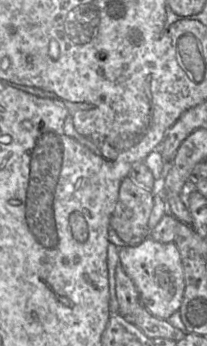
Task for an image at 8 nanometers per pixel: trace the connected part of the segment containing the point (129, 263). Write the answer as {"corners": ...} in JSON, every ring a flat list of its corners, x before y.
{"corners":[[147,237,141,243,118,248,119,261,139,292,140,302,153,316,168,319,181,305,185,281,179,250,174,243,162,243]]}

